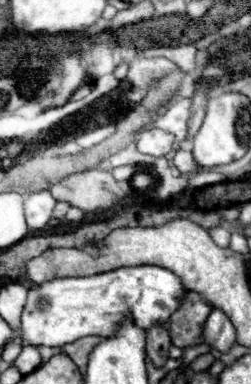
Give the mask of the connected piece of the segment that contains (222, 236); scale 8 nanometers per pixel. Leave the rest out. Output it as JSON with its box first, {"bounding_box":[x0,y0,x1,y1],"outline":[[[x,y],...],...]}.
{"bounding_box":[208,227,230,247],"outline":[[[212,227],[212,229],[208,229],[208,233],[216,241],[216,245],[220,245],[220,247],[228,247],[230,245],[230,229],[226,229],[226,227]]]}

